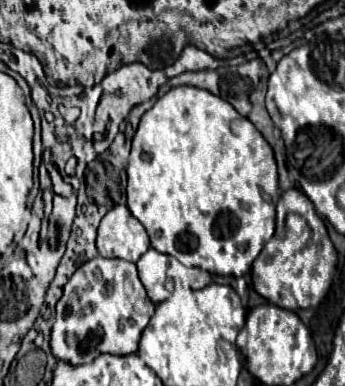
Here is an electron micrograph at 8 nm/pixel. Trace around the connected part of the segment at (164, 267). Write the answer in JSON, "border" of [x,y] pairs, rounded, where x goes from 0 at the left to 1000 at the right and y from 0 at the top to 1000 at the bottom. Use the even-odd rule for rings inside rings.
{"border":[[[432,642],[397,679],[403,694],[403,720],[443,777],[443,788],[461,788],[467,777],[490,772],[490,756],[478,751],[472,731],[490,715],[496,699],[496,663],[455,653],[449,642]]]}

